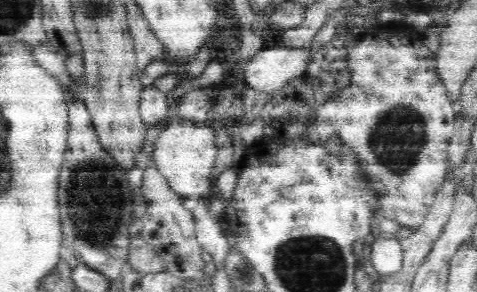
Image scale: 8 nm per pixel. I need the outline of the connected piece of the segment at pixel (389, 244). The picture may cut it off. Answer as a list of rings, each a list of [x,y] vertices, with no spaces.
[[[377,238],[371,246],[371,262],[378,273],[390,274],[401,267],[402,247],[397,238]]]

